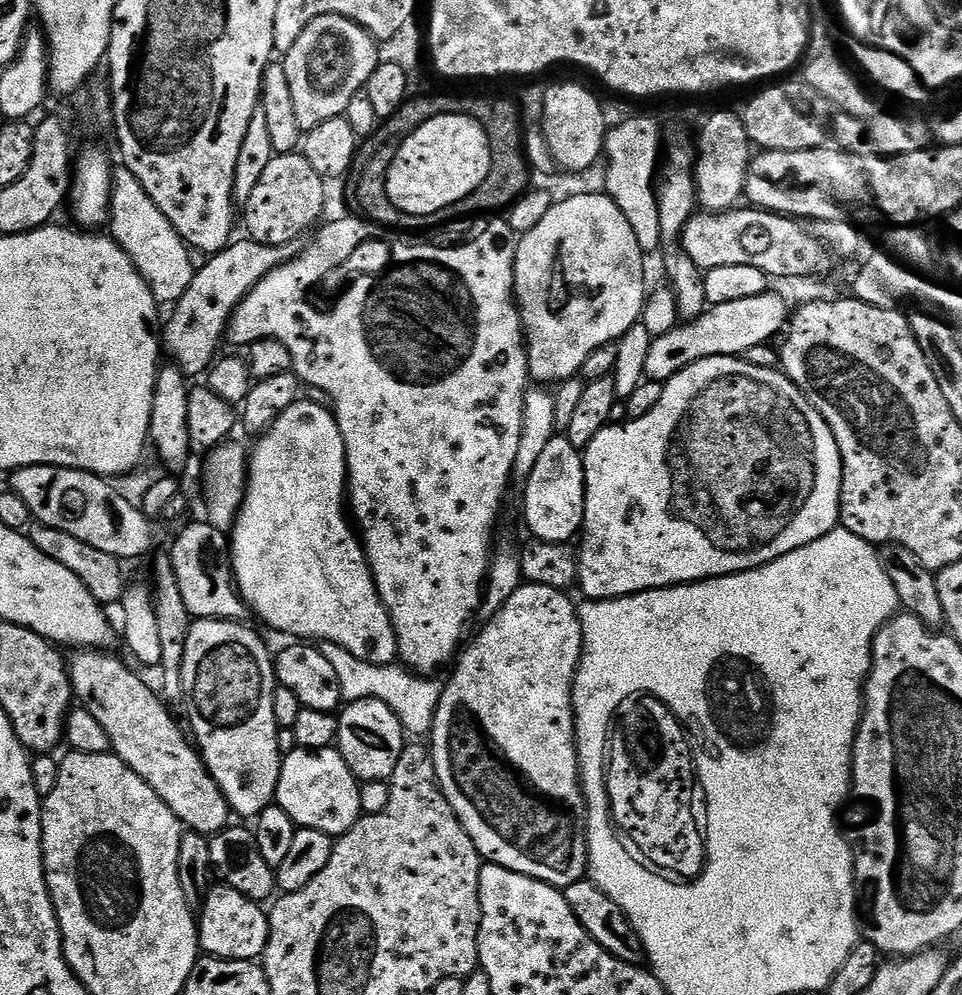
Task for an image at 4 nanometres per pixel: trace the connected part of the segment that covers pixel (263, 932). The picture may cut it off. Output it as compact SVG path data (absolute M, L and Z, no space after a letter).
M227 886L213 887L205 895L202 907L198 912L198 931L200 947L209 956L218 960L259 961L268 944L268 917L257 901L238 894L238 890Z

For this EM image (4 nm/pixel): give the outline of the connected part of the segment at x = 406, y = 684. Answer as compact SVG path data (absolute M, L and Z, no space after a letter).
M321 643L319 650L322 654L326 654L330 666L334 666L334 671L338 674L338 686L342 686L345 701L374 698L378 702L386 702L386 706L394 710L394 714L400 720L400 725L404 727L409 737L424 738L431 733L432 719L438 710L442 691L441 681L413 674L403 667L392 664L362 662L362 658L354 658L354 654L350 654L350 650L342 650L342 646Z

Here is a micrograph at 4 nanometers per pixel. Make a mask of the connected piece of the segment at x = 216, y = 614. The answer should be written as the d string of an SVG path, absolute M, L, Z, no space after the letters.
M201 522L184 528L170 547L174 574L178 574L178 590L182 590L182 602L196 620L243 621L246 605L236 589L236 577L232 574L230 540L214 525Z

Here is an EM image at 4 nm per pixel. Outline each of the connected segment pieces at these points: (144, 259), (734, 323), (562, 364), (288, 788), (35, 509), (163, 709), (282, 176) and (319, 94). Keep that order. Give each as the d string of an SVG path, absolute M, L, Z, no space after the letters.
M123 166L112 174L112 206L110 209L110 235L125 254L134 262L138 274L150 286L157 304L175 305L186 294L194 273L190 268L188 250L183 238L170 226L170 218L154 206L154 198L142 190L142 182Z
M769 290L761 296L742 298L742 302L711 305L696 320L681 323L666 334L655 337L649 343L644 359L645 377L666 382L674 378L674 374L699 360L708 360L711 356L740 356L748 353L754 346L769 343L773 339L771 336L779 337L782 329L789 323L790 308L774 292Z
M603 191L584 192L581 196L568 196L565 200L557 199L553 203L550 214L534 226L534 230L523 233L516 246L516 287L514 299L520 309L520 324L524 327L524 338L528 349L528 374L533 381L544 386L556 386L561 382L573 379L579 373L582 362L590 358L598 346L606 346L619 341L620 337L635 326L643 317L646 291L644 292L644 260L645 252L638 246L638 238L634 238L634 230L630 230L630 222L626 222L626 214L618 210L618 206Z
M335 747L313 752L297 748L281 759L275 803L290 814L297 828L322 830L322 834L339 838L360 821L360 785Z
M39 464L17 468L11 473L10 480L10 491L26 502L35 523L71 534L73 538L78 538L78 542L86 542L86 546L103 550L121 562L136 560L144 555L147 557L153 551L152 543L156 540L152 533L153 521L122 493L115 492L103 476L83 472L80 468Z
M80 650L70 660L72 694L79 707L98 718L110 738L112 752L170 806L185 829L209 838L224 831L230 824L228 800L189 737L180 733L175 718L168 713L169 705L157 693L155 696L147 682L139 680L118 657L108 655L112 654L104 650Z
M302 154L273 155L270 166L262 173L254 194L242 206L247 235L259 242L280 248L284 244L299 241L299 236L321 223L324 212L324 188L326 182L310 167Z
M341 16L314 18L314 22L298 34L298 42L283 53L282 63L290 81L294 114L298 114L301 133L322 126L322 122L330 118L342 116L346 106L350 106L350 98L365 91L368 79L378 65L376 48L377 41L366 29Z

